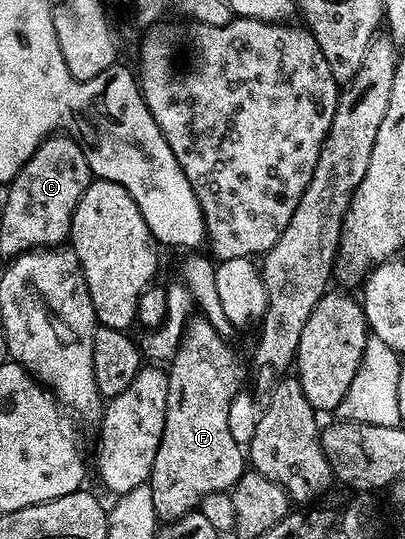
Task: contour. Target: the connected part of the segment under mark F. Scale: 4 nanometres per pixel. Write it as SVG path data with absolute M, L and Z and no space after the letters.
M204 319L190 320L185 334L177 344L177 354L168 366L167 419L163 427L163 439L159 439L159 451L155 451L155 463L151 463L151 475L147 482L151 499L155 503L157 520L161 523L180 521L200 506L201 500L215 492L232 490L233 485L247 471L247 457L233 438L229 426L229 408L241 389L245 377L245 365L241 357L233 353L228 340L215 339L211 323Z

